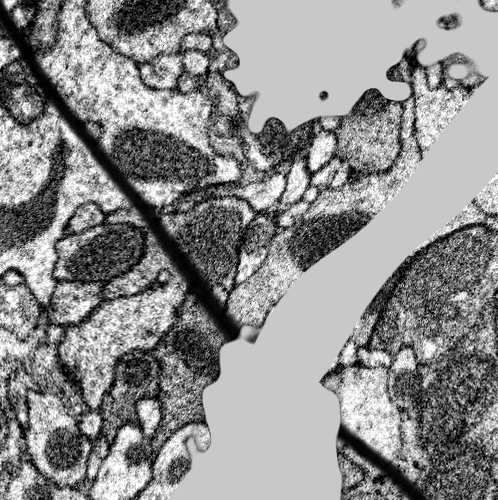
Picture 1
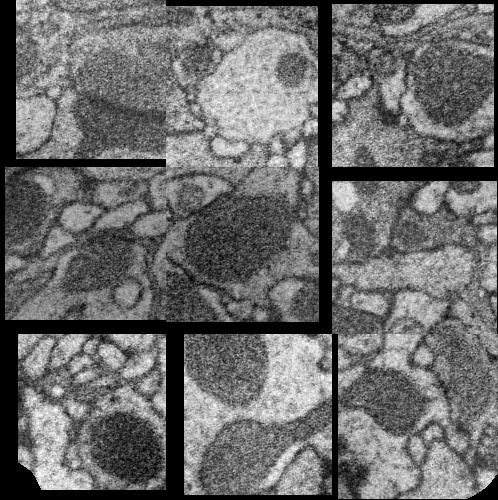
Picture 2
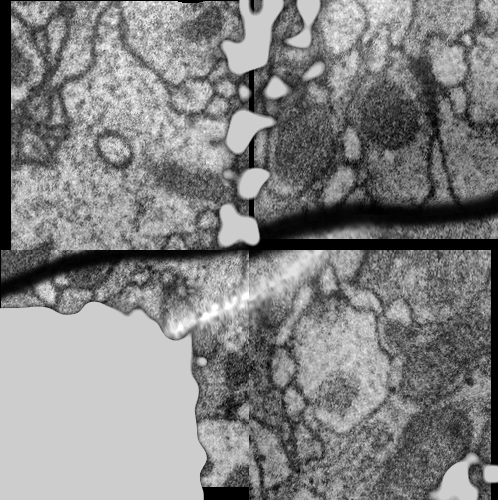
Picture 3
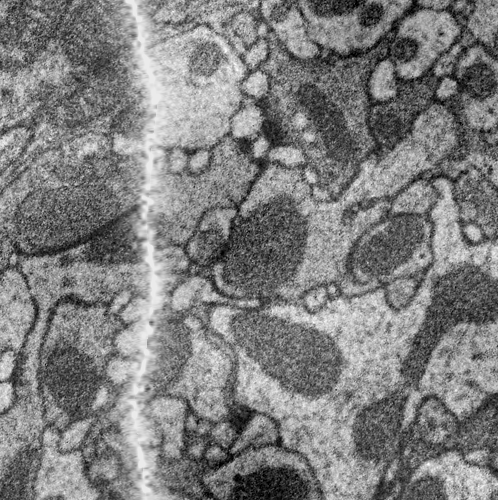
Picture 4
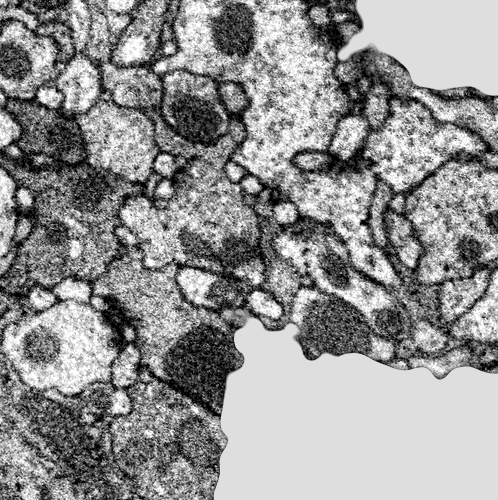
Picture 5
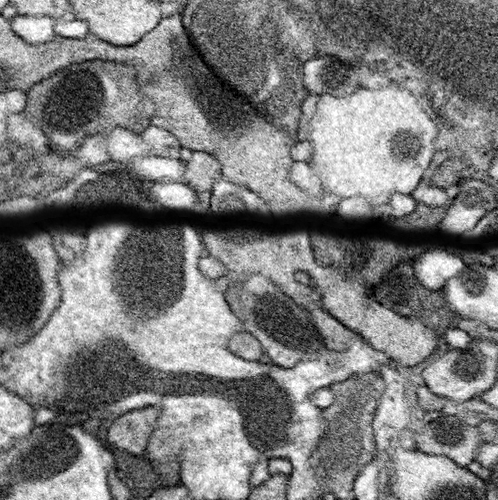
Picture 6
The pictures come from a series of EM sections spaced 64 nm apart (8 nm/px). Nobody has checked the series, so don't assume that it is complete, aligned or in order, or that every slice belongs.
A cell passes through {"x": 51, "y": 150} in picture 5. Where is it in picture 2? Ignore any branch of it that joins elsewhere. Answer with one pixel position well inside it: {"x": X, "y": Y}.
{"x": 413, "y": 231}

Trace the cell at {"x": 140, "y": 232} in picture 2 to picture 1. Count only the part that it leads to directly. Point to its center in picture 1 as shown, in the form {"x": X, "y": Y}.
{"x": 262, "y": 195}

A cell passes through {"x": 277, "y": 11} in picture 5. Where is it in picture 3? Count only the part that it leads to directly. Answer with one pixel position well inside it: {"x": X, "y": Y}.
{"x": 21, "y": 231}

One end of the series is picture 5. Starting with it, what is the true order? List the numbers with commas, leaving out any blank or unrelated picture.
5, 3, 1, 4, 6, 2

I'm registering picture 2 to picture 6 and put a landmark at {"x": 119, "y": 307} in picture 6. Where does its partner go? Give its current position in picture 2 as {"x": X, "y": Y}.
{"x": 223, "y": 399}

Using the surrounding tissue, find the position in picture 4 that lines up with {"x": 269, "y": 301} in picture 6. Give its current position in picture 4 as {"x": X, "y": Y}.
{"x": 362, "y": 255}

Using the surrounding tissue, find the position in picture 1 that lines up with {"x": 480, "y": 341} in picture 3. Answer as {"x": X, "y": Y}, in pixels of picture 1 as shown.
{"x": 483, "y": 379}

